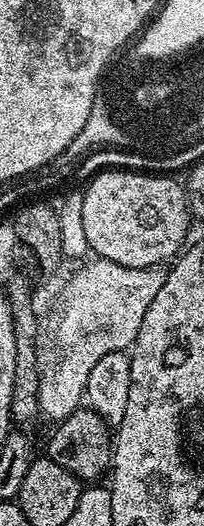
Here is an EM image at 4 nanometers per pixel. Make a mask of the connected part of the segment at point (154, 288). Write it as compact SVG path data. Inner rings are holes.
M101 259L90 260L85 262L87 265L83 269L76 270L67 279L58 297L58 306L50 317L50 326L47 329L45 326L44 336L37 346L39 407L41 416L53 423L61 423L78 412L86 395L88 375L99 359L104 359L104 355L112 355L112 351L126 351L133 346L140 323L144 323L144 315L148 315L148 307L152 307L152 299L156 299L160 287L164 287L166 282L167 270L162 265L137 269L120 267L120 263Z

